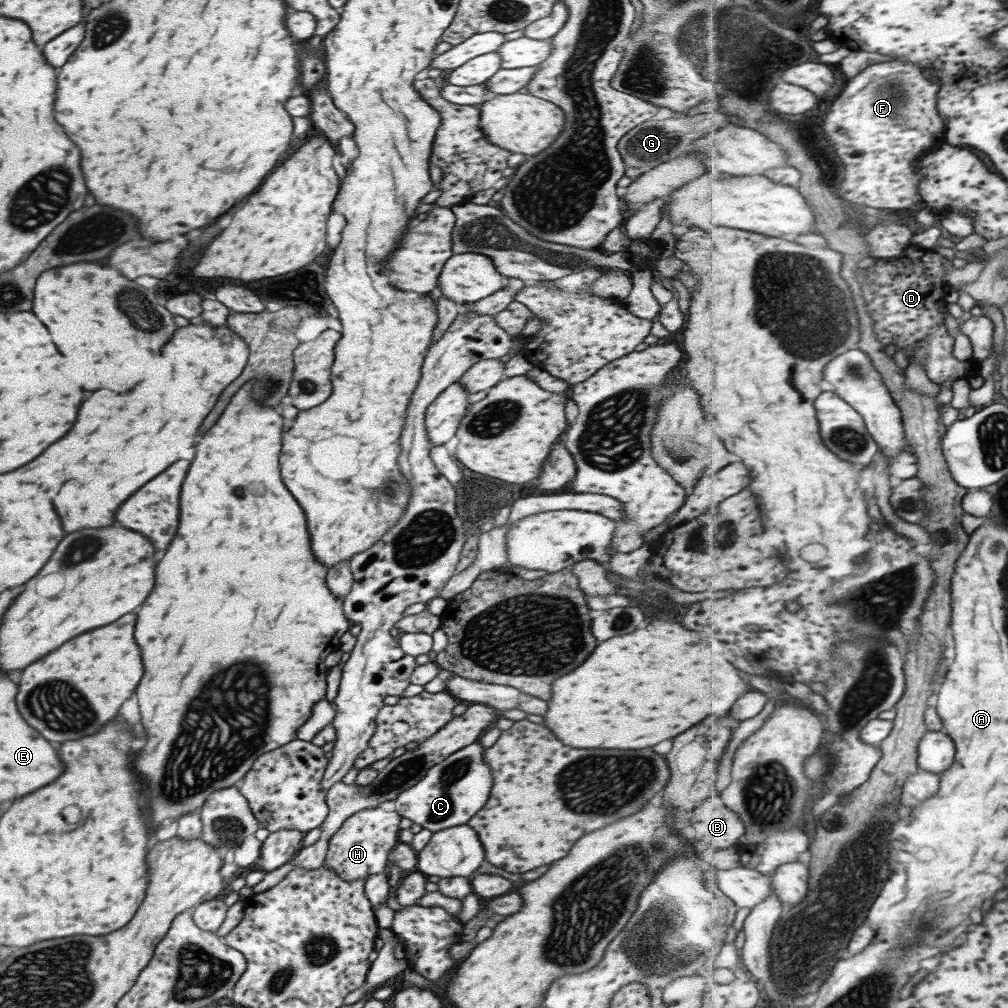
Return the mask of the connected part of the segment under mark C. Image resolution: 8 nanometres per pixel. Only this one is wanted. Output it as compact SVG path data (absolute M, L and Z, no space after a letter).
M475 741L457 752L452 752L439 761L439 764L431 766L421 780L395 796L394 812L431 833L465 824L485 804L489 796L491 774L487 764L483 764L481 760L483 750L483 746Z

